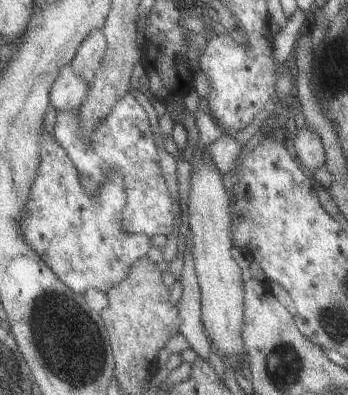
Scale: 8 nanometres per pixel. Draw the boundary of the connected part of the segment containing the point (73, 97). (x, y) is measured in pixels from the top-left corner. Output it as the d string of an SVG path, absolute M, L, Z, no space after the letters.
M72 64L64 66L60 77L52 88L51 104L57 112L82 109L88 99L90 84L84 80Z

